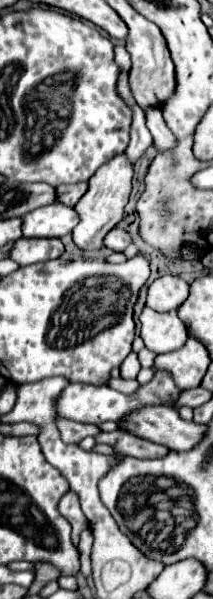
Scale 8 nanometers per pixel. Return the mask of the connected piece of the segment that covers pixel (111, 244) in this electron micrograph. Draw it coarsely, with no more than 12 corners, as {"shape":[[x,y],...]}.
{"shape":[[124,228],[106,234],[104,248],[124,252],[130,244],[130,234]]}

